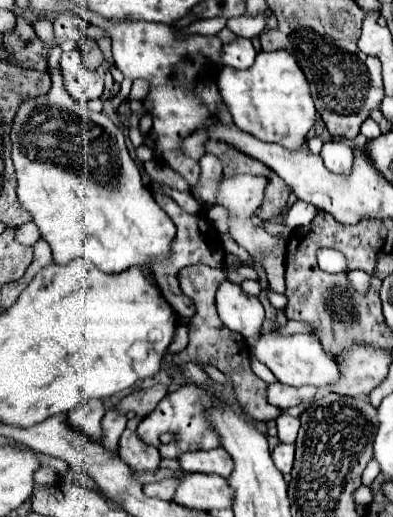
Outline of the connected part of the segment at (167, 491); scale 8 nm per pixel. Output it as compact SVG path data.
M165 479L161 483L153 483L153 485L145 485L143 491L149 495L149 497L159 497L159 499L165 499L165 501L173 501L173 493L179 485L179 479Z

